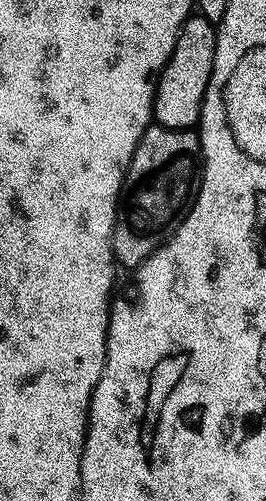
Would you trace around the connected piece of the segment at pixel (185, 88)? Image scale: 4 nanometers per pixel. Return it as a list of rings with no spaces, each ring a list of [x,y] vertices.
[[[190,16],[182,24],[176,37],[174,52],[170,52],[168,62],[160,70],[160,77],[156,79],[152,113],[159,125],[175,130],[191,130],[199,123],[200,109],[214,68],[216,31],[217,27],[210,20],[199,16]]]

